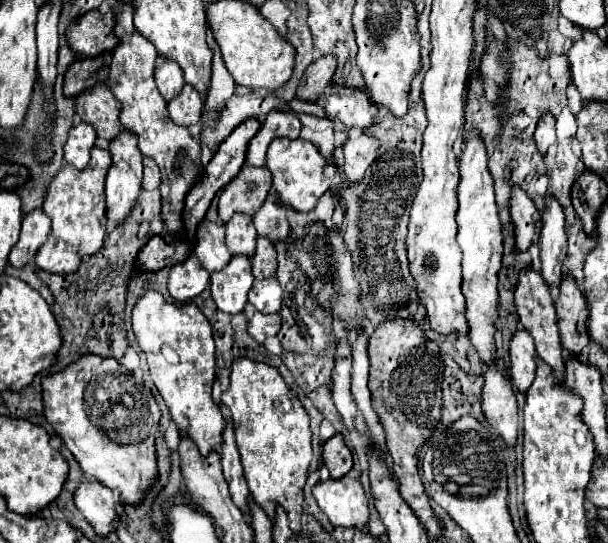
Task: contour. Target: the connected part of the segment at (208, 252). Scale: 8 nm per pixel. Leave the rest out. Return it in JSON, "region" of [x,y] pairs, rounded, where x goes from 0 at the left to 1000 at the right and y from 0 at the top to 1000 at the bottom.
{"region":[[[334,405],[324,416],[324,442],[321,442],[321,460],[317,464],[344,501],[370,494],[380,468],[370,453],[370,420],[367,420],[367,413]]]}

